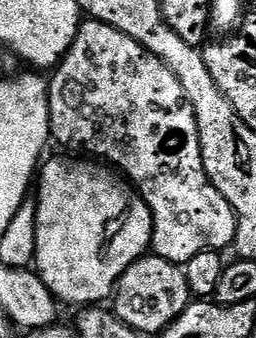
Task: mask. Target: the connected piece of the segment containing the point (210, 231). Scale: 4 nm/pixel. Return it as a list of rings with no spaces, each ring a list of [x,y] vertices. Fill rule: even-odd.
[[[85,19],[82,20],[80,27],[77,29],[73,46],[65,54],[65,60],[52,70],[48,82],[49,132],[52,140],[54,142],[58,141],[65,148],[62,150],[68,151],[70,154],[92,155],[94,158],[116,167],[132,182],[137,192],[141,194],[141,197],[147,203],[147,207],[153,216],[153,243],[151,249],[156,256],[167,259],[172,265],[184,267],[191,259],[195,259],[195,255],[210,251],[225,251],[225,248],[228,250],[232,246],[233,240],[235,239],[235,231],[237,230],[237,216],[233,208],[227,203],[227,199],[223,199],[223,195],[219,195],[217,188],[207,179],[205,168],[203,167],[201,144],[199,143],[197,116],[191,107],[191,103],[185,98],[185,91],[179,83],[179,79],[161,60],[147,52],[139,43],[135,43],[135,39],[131,39],[127,35],[115,31],[115,27],[111,27],[102,21]]]

